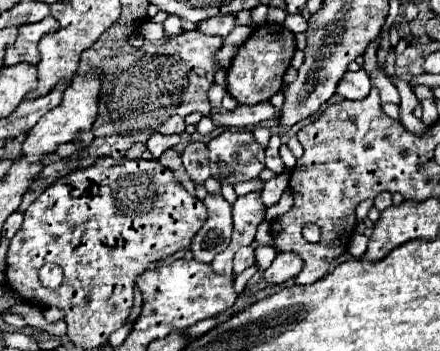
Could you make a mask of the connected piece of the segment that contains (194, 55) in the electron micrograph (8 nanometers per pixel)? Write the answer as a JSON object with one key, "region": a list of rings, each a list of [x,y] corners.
{"region":[[[187,31],[175,37],[175,41],[169,41],[167,49],[163,49],[161,53],[153,53],[153,55],[123,53],[123,57],[117,57],[115,61],[109,61],[105,67],[101,67],[99,113],[91,127],[95,139],[87,147],[75,151],[73,155],[57,163],[43,165],[41,169],[43,173],[39,173],[35,183],[29,185],[17,211],[23,213],[27,205],[61,175],[67,175],[69,171],[79,167],[89,167],[101,155],[123,159],[125,151],[133,145],[133,141],[123,141],[125,137],[113,137],[113,135],[133,129],[135,131],[153,129],[163,135],[183,133],[183,121],[189,113],[201,111],[203,115],[209,115],[207,91],[213,85],[213,75],[217,71],[217,63],[213,61],[213,55],[219,53],[221,47],[223,47],[223,37],[219,35]]]}

